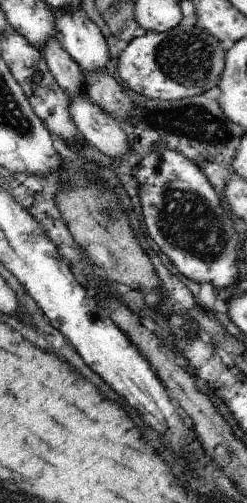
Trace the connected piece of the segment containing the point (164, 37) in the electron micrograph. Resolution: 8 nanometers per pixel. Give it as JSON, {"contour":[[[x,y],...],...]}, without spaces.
{"contour":[[[176,25],[170,31],[148,31],[132,39],[120,53],[118,75],[126,87],[148,99],[176,101],[202,95],[218,87],[224,71],[226,50],[206,29],[196,25]]]}

